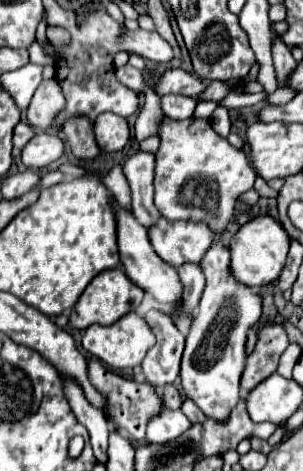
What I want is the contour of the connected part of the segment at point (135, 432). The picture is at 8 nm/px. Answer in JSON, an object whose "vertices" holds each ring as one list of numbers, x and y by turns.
{"vertices":[[90,360,88,364,88,374,90,374,90,382,92,386,96,386,96,390,100,390,102,394,106,394,108,400,108,412,110,418,114,422,114,426,128,438,136,438,136,440,144,440,146,436,146,426,148,422,158,416,162,412,162,398,156,386,152,386,150,382,134,382,122,376,116,376,114,372,106,370,102,362,98,360]]}

